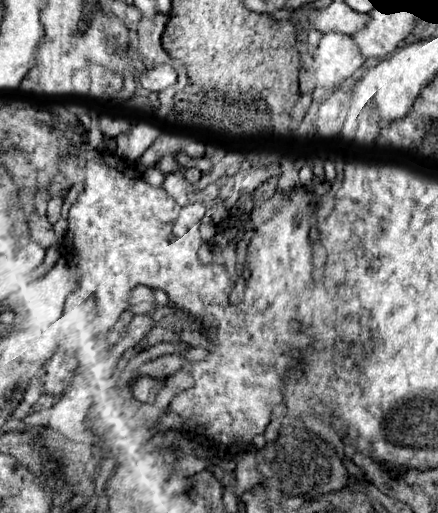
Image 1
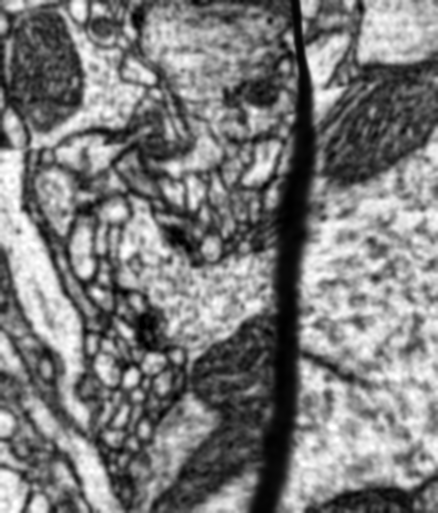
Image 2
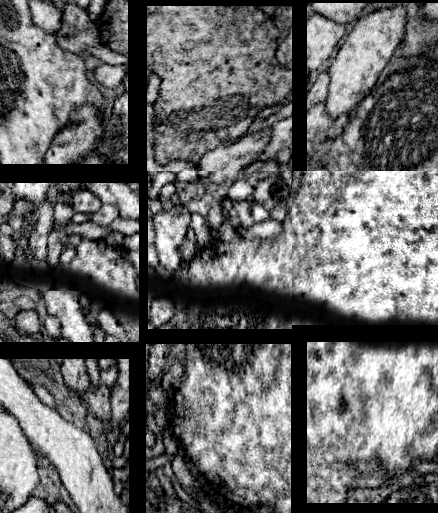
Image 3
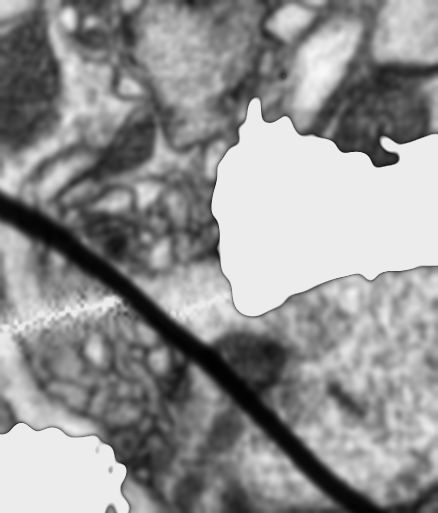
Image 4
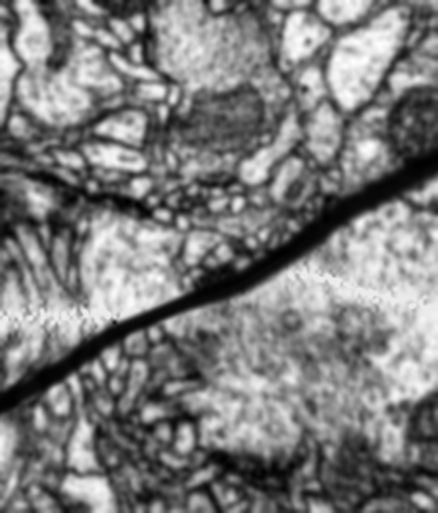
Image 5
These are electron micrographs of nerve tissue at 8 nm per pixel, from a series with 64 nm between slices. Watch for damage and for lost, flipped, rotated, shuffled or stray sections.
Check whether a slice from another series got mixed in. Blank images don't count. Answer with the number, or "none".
none

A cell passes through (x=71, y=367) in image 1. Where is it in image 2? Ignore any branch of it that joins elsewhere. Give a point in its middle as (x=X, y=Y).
(x=109, y=372)

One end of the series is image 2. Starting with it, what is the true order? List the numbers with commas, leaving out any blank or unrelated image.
2, 4, 3, 5, 1

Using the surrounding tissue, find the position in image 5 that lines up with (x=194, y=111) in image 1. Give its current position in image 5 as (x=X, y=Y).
(x=190, y=111)

